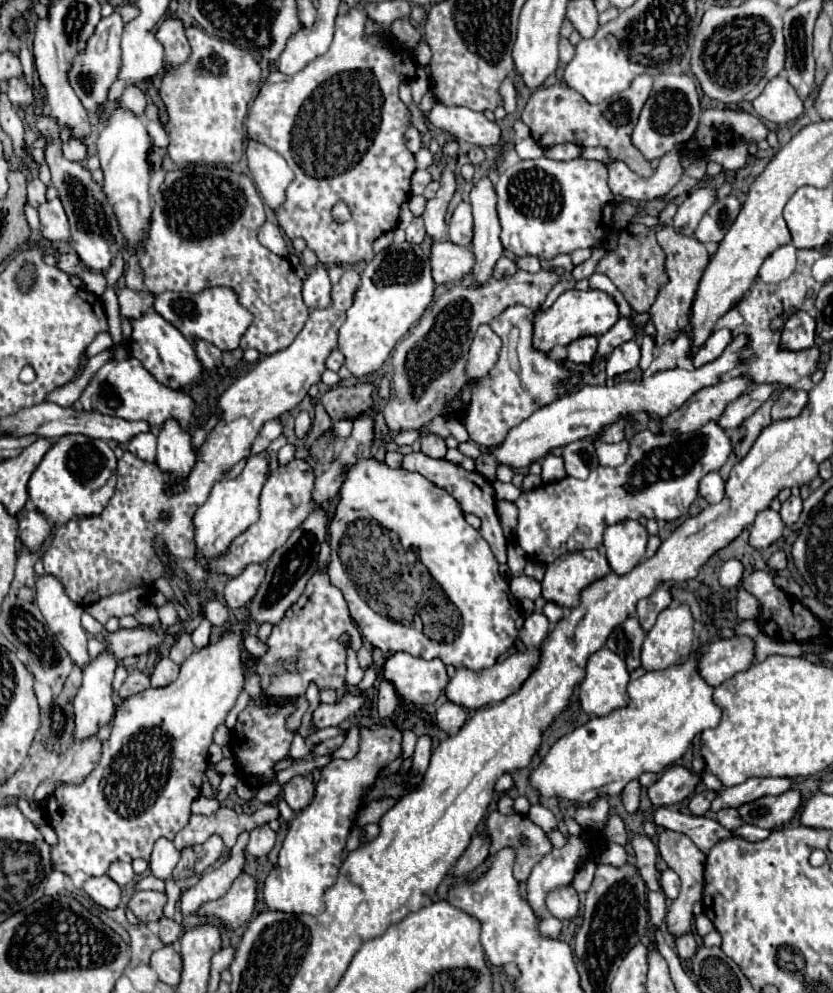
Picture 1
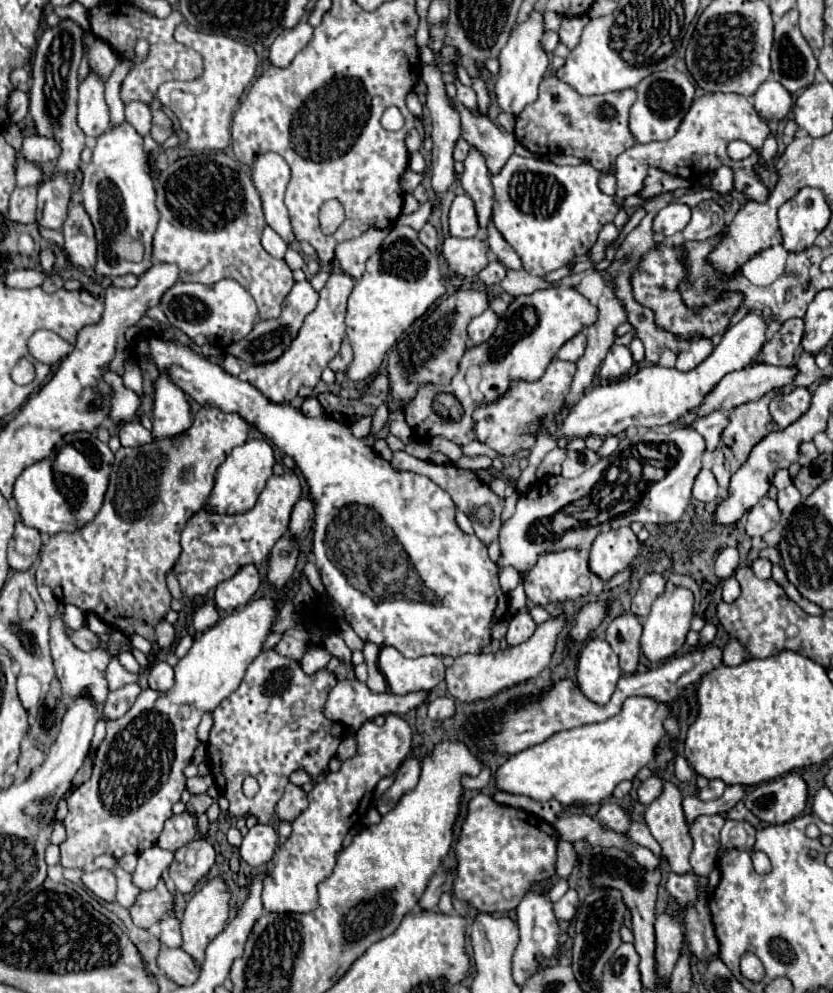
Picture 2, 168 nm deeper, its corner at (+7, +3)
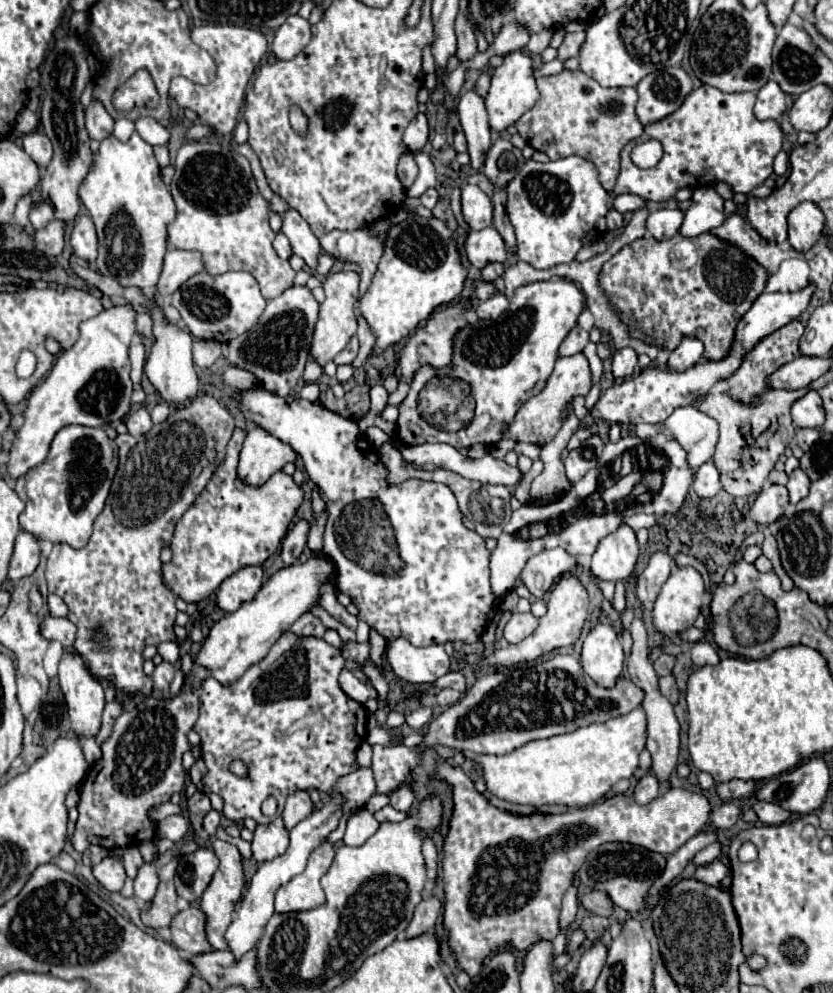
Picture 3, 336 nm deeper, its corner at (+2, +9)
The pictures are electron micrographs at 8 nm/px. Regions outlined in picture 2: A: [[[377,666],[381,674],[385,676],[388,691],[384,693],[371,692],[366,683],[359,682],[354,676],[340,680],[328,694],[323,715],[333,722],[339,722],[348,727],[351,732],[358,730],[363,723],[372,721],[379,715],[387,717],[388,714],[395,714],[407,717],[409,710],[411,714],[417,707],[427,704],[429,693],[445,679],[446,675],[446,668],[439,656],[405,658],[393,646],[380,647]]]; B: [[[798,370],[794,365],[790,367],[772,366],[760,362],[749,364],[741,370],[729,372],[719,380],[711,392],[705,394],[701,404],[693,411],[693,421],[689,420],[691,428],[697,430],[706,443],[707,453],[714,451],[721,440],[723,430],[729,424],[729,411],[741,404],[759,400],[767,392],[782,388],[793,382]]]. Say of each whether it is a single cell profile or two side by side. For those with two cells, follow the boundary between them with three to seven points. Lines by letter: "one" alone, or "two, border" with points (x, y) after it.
A: two, border (389, 690), (399, 695), (410, 691), (424, 691), (428, 694)
B: two, border (728, 412), (716, 410), (700, 417), (695, 417)

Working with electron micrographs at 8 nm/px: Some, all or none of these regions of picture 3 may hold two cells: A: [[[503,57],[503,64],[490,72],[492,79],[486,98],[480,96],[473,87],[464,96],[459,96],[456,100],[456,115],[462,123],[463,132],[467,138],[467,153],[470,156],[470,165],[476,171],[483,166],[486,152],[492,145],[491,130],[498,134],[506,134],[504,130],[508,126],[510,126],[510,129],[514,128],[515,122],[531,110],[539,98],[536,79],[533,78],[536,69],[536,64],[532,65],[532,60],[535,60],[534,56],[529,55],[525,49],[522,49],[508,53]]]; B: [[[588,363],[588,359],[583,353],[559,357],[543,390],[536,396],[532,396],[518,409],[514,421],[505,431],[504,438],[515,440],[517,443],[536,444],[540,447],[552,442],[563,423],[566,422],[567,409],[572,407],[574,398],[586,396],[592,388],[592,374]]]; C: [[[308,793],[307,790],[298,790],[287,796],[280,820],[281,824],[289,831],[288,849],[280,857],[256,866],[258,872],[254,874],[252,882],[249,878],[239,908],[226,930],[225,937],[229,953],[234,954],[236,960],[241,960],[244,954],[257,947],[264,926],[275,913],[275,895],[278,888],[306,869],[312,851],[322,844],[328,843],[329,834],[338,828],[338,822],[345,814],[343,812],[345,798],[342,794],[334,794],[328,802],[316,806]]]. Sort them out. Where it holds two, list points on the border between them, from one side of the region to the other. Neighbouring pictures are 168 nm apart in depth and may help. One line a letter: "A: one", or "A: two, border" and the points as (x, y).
A: two, border (485, 98), (486, 117), (491, 129)
B: one
C: two, border (316, 806), (314, 810), (289, 831)

